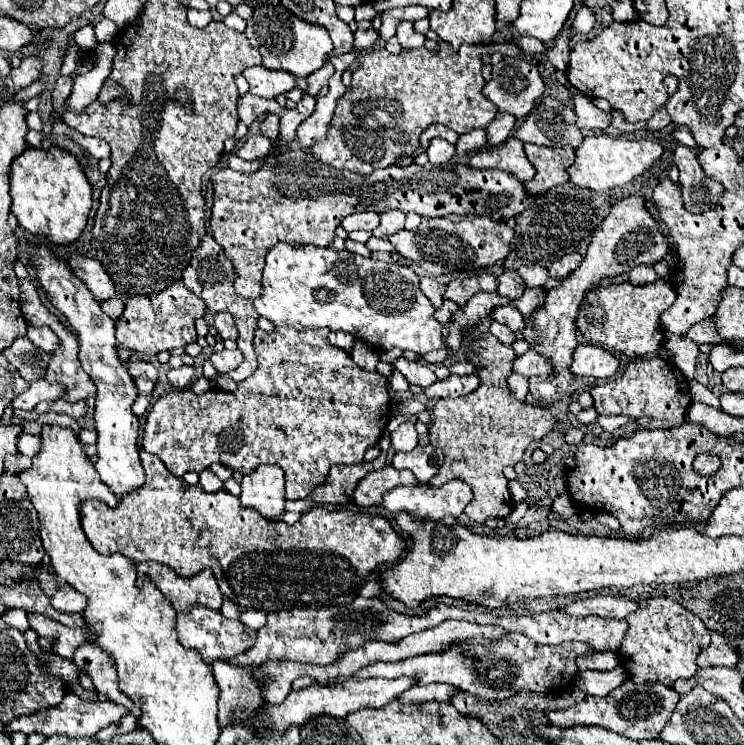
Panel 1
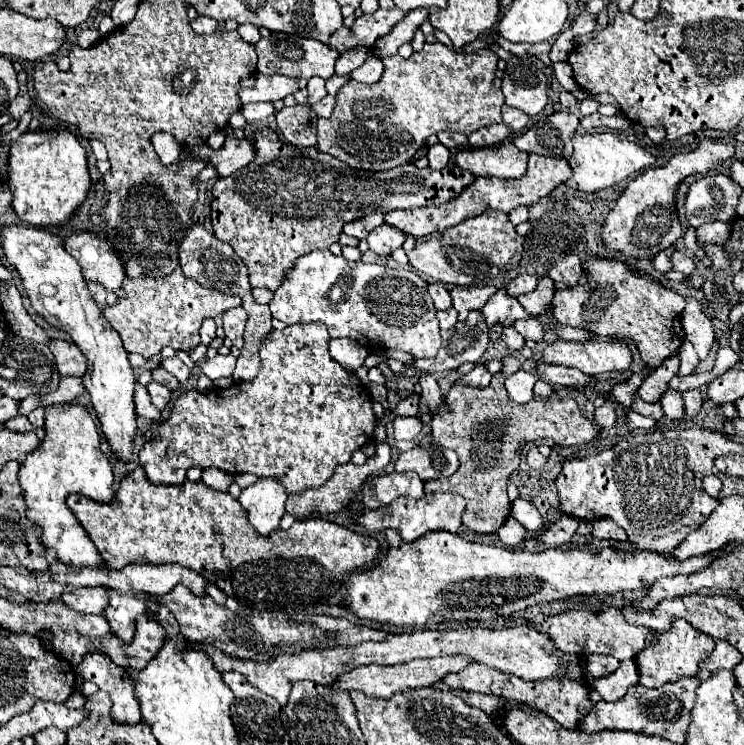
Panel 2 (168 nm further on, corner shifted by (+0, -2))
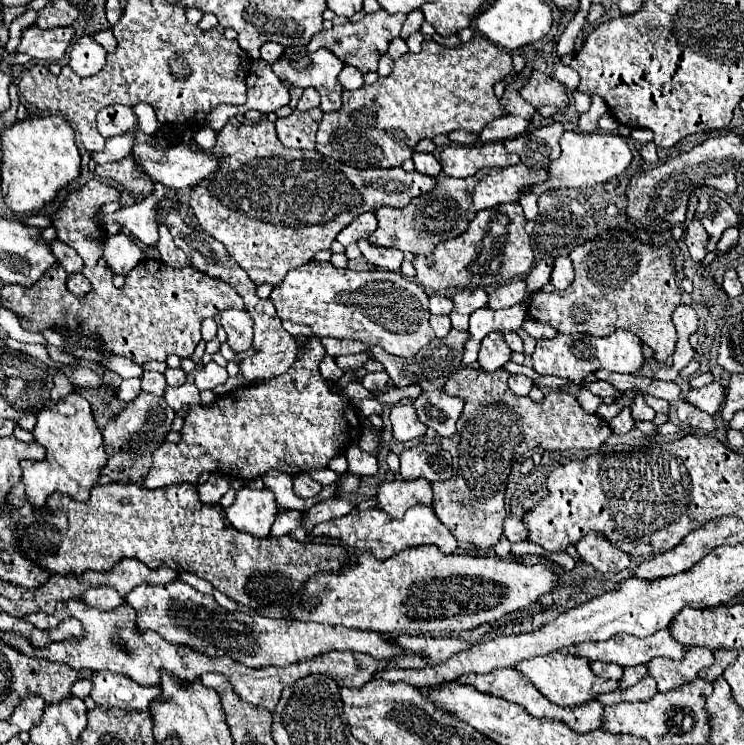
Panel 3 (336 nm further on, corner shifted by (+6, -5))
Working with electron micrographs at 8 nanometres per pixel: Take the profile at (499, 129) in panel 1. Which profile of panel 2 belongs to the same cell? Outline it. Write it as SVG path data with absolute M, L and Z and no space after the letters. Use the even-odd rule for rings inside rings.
M503 106L503 124L511 128L511 132L521 132L529 122L529 116L517 108Z

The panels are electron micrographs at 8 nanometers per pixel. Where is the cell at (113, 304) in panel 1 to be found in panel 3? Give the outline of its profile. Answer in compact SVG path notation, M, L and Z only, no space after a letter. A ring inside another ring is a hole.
M73 273L73 275L69 275L69 279L67 279L67 289L69 289L73 295L83 297L83 295L87 295L87 293L91 291L91 283L89 283L89 279L87 279L83 273Z

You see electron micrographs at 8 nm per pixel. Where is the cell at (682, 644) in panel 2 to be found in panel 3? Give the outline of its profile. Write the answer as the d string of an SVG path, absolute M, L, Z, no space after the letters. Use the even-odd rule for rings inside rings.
M689 647L687 655L681 661L671 659L653 659L647 663L649 677L657 681L659 691L673 691L697 677L697 673L705 667L713 665L713 651L701 647Z

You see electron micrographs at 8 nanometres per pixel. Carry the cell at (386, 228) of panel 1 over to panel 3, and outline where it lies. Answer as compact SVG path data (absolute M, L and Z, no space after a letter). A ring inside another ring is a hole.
M359 241L357 243L363 257L377 265L379 269L385 269L385 271L399 271L401 269L401 263L403 263L403 251L399 249L389 249L389 247L373 247L371 243L367 241Z

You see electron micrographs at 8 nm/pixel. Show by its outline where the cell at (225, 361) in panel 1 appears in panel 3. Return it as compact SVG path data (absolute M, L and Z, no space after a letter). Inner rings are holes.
M211 361L211 363L207 363L207 365L197 369L197 373L195 373L195 385L199 387L199 391L215 389L217 385L223 385L227 381L227 377L229 377L227 371Z

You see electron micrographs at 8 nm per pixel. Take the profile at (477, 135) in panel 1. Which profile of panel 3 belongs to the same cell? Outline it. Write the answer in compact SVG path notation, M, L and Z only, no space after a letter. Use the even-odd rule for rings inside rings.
M503 115L503 117L491 121L479 133L479 139L483 143L489 143L489 141L505 141L505 139L511 139L511 137L519 137L527 131L529 123L531 123L529 119L521 119L521 117L515 117L515 115Z

